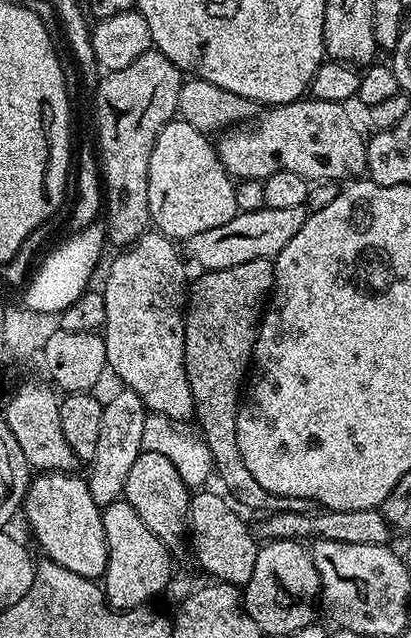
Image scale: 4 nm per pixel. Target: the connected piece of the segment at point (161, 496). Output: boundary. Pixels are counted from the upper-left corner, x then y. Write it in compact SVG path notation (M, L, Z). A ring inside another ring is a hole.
M144 449L137 455L137 463L129 470L129 479L125 479L123 497L141 515L141 520L161 543L165 543L168 549L178 551L184 548L185 538L189 533L187 524L187 512L191 506L191 493L188 485L183 482L177 467L165 459L165 455L157 455L157 451Z

